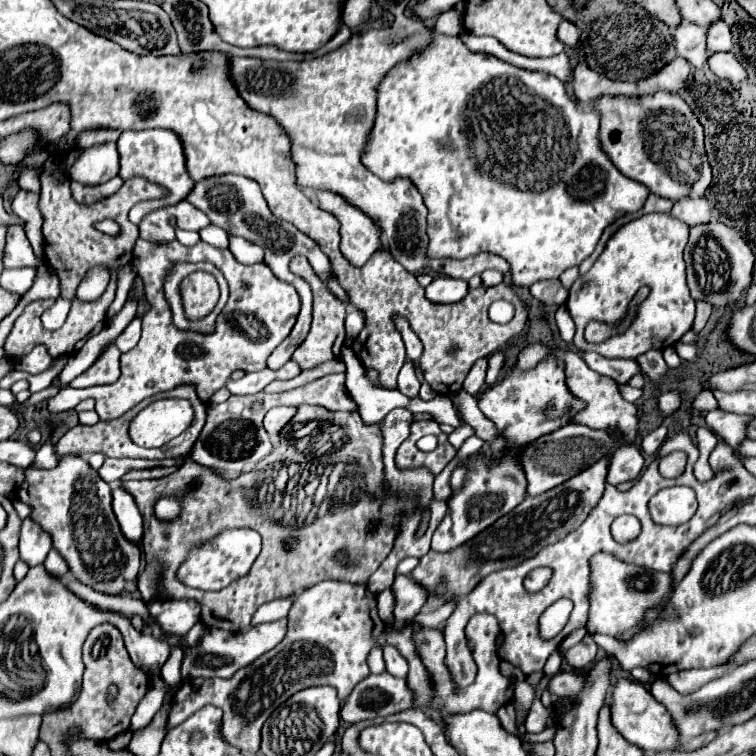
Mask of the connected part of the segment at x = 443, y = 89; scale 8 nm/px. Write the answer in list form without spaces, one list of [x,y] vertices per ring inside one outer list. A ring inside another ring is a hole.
[[[434,32],[436,40],[432,40],[430,48],[422,54],[416,54],[412,60],[406,60],[404,64],[398,64],[388,72],[388,80],[380,84],[380,96],[378,96],[378,114],[376,124],[372,128],[372,136],[368,142],[368,148],[364,152],[364,164],[380,178],[394,180],[396,176],[410,178],[420,194],[424,196],[426,208],[428,208],[428,258],[468,258],[478,252],[492,252],[510,262],[512,268],[512,284],[514,286],[532,286],[538,280],[550,280],[558,278],[564,270],[572,266],[580,266],[582,260],[586,260],[606,226],[610,226],[614,220],[638,212],[650,190],[636,182],[626,178],[610,160],[608,154],[602,150],[598,128],[600,128],[600,116],[592,110],[578,110],[576,104],[568,98],[564,86],[556,76],[550,76],[546,72],[530,72],[520,70],[512,64],[506,64],[494,56],[488,54],[474,54],[470,52],[464,42],[456,36],[444,36]]]

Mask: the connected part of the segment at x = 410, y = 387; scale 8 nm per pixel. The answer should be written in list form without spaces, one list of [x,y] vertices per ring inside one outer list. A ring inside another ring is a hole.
[[[406,360],[406,364],[402,366],[400,374],[398,374],[398,390],[410,398],[418,396],[418,390],[420,390],[420,382],[416,378],[416,372],[414,372],[414,364],[410,360]]]

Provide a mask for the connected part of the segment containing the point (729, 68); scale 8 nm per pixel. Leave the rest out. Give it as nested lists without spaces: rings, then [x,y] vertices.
[[[720,52],[720,54],[712,54],[708,58],[708,68],[724,78],[724,80],[730,80],[730,82],[744,82],[748,76],[746,76],[746,70],[742,68],[742,64],[736,60],[736,56],[732,52]]]

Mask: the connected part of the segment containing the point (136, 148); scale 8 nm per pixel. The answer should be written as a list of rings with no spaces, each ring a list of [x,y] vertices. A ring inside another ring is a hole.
[[[128,130],[128,132],[120,134],[116,144],[118,144],[118,152],[120,152],[120,174],[118,176],[122,180],[128,180],[132,176],[144,176],[148,180],[156,180],[158,184],[162,184],[170,192],[164,200],[156,200],[156,202],[148,200],[148,202],[140,202],[138,206],[134,206],[130,212],[132,224],[138,226],[140,220],[146,214],[150,214],[152,210],[182,202],[190,194],[190,190],[194,188],[194,180],[188,176],[188,170],[186,170],[184,146],[182,146],[180,136],[176,136],[176,132],[172,132],[172,130],[140,130],[140,132]]]

